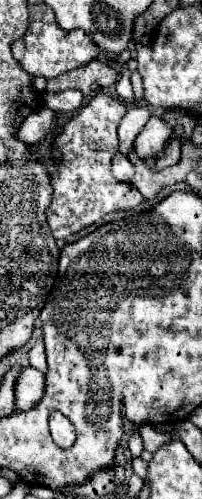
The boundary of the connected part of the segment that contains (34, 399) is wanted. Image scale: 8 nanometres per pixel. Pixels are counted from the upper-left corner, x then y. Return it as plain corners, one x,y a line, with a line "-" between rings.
25,366
17,380
17,410
31,410
43,398
43,394
45,376
39,370

